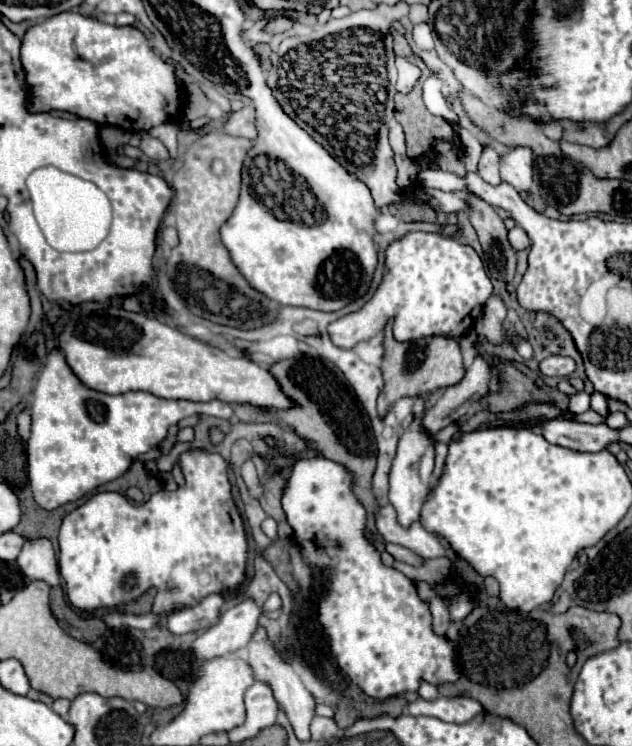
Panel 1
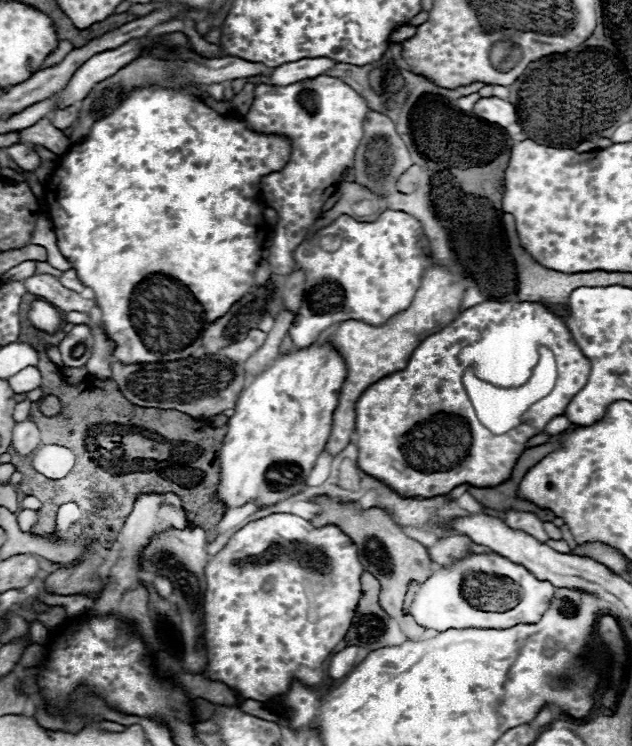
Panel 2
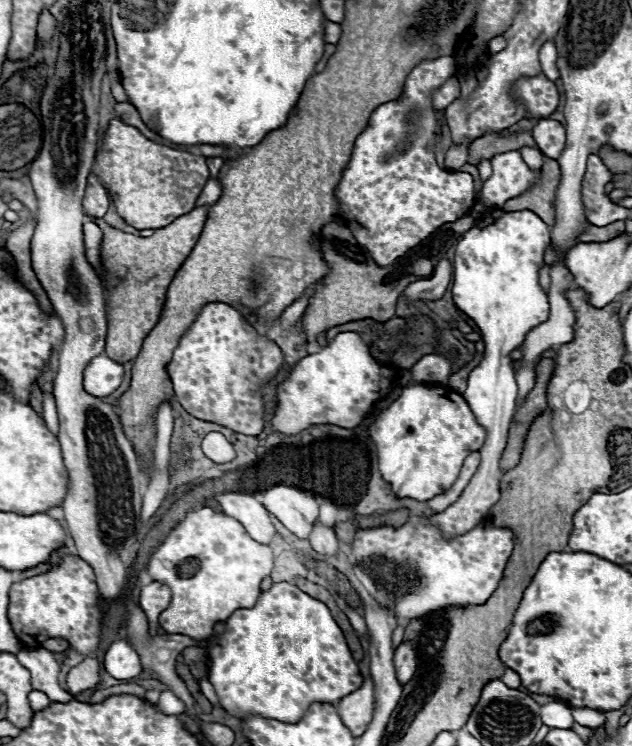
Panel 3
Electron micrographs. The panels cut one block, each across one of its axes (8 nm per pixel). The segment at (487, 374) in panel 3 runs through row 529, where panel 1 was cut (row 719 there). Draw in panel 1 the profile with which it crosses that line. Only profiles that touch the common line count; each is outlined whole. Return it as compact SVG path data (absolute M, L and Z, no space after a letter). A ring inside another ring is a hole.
M440 696L434 702L418 698L416 702L408 704L408 712L412 716L434 716L442 722L464 724L464 722L470 722L476 714L480 714L482 706L480 706L480 702L466 698L466 696L458 696L458 698Z

